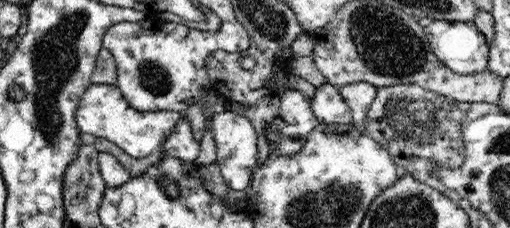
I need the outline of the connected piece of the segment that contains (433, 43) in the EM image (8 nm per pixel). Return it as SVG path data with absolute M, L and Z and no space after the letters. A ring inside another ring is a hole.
M416 18L425 30L430 48L433 53L452 72L468 76L487 69L489 59L489 45L486 37L478 30L475 23L450 22L434 20L433 18Z

